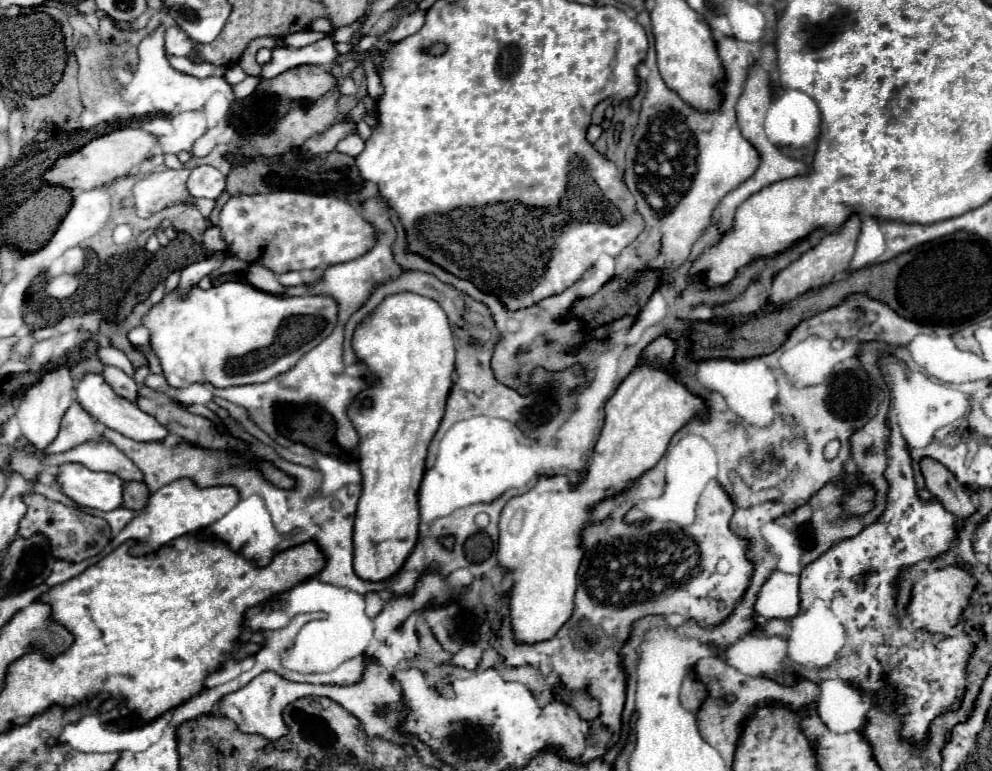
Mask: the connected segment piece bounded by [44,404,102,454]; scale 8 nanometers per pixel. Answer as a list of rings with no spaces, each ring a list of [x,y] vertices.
[[[80,404],[68,408],[58,438],[44,450],[46,454],[56,454],[80,446],[80,442],[92,442],[92,438],[102,438],[98,434],[98,422]]]

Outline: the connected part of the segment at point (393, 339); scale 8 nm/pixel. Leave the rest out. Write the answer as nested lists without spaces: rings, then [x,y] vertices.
[[[402,292],[402,294],[394,294],[394,296],[388,296],[372,316],[368,316],[360,326],[358,330],[354,332],[354,340],[352,340],[352,346],[354,346],[354,352],[356,356],[360,358],[360,362],[366,366],[366,370],[372,374],[372,390],[366,392],[366,396],[372,398],[374,406],[372,408],[360,408],[360,402],[352,404],[352,408],[348,410],[348,416],[352,420],[352,424],[356,426],[362,442],[360,442],[360,472],[362,472],[362,496],[360,496],[360,502],[358,502],[358,512],[356,512],[356,522],[354,522],[354,570],[356,574],[362,578],[362,580],[368,580],[368,582],[382,582],[382,580],[388,580],[392,578],[394,574],[400,572],[402,564],[406,562],[406,558],[410,556],[410,552],[414,550],[414,546],[418,544],[418,526],[420,526],[420,510],[418,510],[418,488],[420,488],[420,482],[422,482],[422,476],[424,476],[424,462],[426,462],[426,454],[428,454],[428,444],[430,440],[434,438],[440,422],[442,422],[442,416],[444,416],[444,410],[446,410],[446,398],[448,398],[448,392],[450,392],[450,386],[452,386],[452,372],[454,372],[454,336],[452,336],[452,330],[448,326],[448,318],[444,314],[444,310],[438,306],[438,302],[426,298],[426,296],[418,296],[418,294],[412,294],[412,292]]]

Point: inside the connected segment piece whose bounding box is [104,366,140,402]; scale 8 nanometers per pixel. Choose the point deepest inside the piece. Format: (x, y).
(123, 385)

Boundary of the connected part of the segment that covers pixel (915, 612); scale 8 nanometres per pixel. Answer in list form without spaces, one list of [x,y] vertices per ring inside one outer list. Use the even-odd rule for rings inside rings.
[[[960,568],[928,570],[922,572],[912,590],[912,602],[908,606],[912,620],[932,634],[946,634],[960,618],[974,588],[974,578]]]

